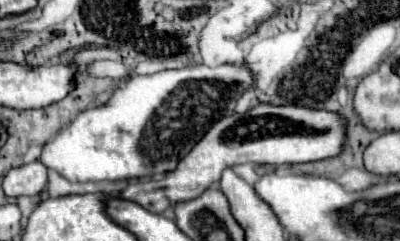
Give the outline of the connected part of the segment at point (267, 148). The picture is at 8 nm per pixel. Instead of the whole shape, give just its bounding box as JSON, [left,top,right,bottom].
[118,103,346,213]

